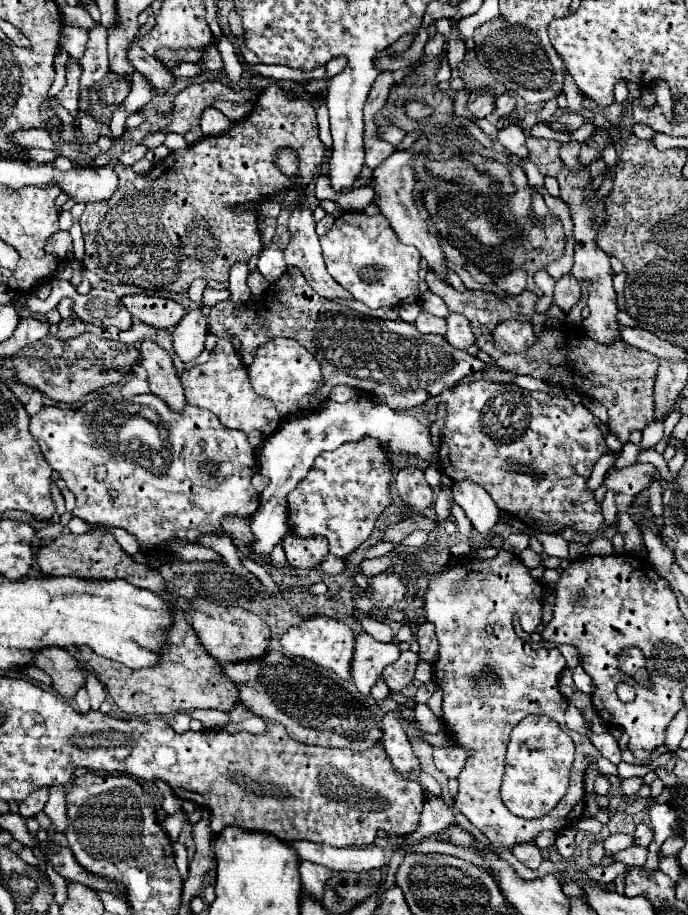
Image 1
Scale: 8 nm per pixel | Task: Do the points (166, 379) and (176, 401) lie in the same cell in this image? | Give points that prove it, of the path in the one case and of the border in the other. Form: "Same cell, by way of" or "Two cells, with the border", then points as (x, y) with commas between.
Same cell, by way of (168, 391)

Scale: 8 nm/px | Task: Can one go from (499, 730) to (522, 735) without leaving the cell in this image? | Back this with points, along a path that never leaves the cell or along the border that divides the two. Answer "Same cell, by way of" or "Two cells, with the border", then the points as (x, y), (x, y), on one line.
Two cells, with the border (561, 728), (548, 716), (531, 714), (524, 717), (511, 732), (505, 756), (505, 772)

